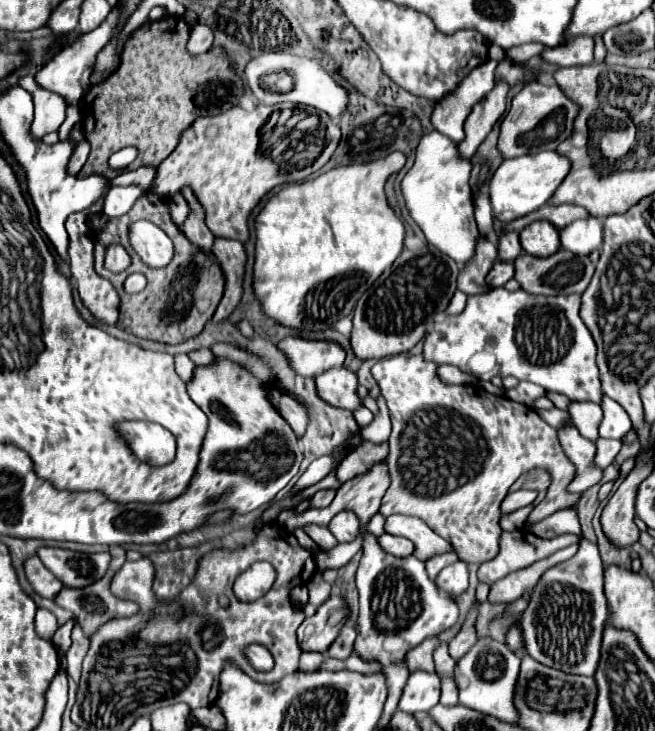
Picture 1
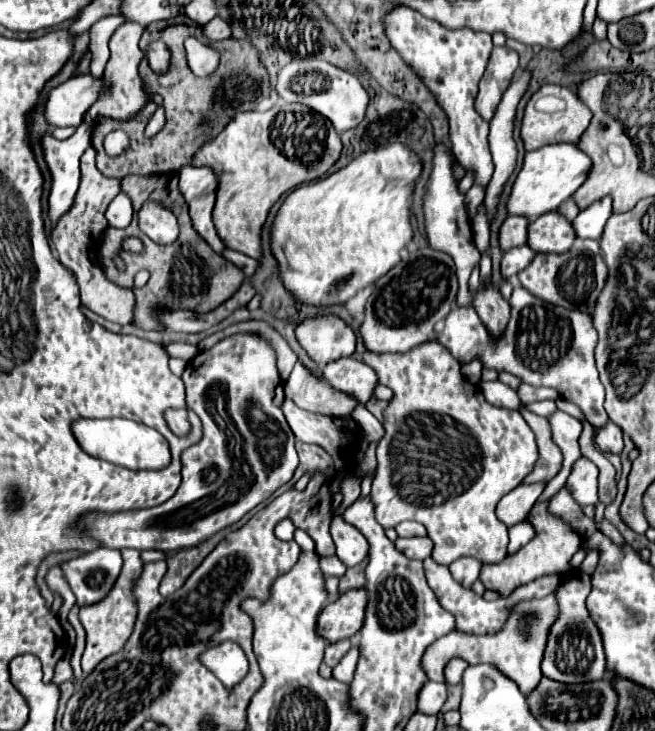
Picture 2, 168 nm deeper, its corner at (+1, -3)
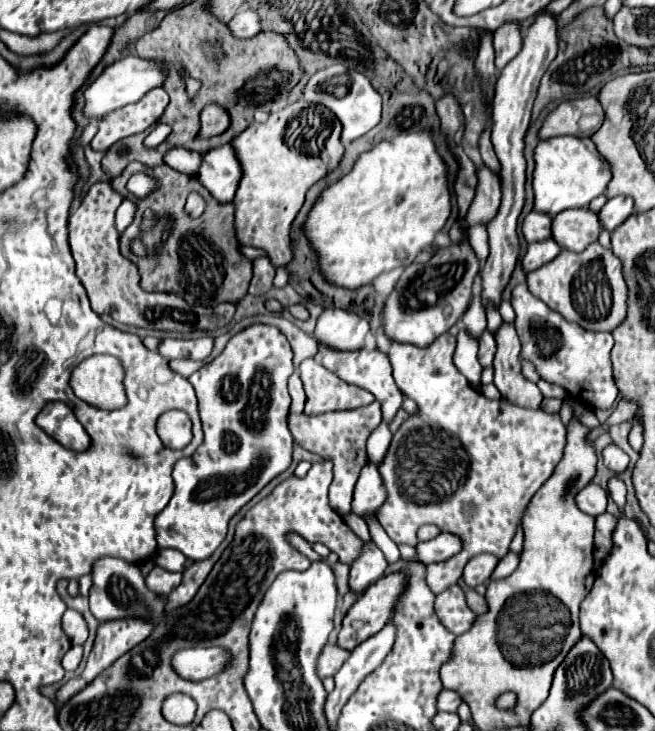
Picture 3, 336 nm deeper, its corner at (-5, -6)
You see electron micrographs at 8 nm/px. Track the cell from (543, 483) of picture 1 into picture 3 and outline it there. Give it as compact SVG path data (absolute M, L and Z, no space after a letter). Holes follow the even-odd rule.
M503 322L495 332L497 354L495 354L495 386L513 404L523 408L541 408L541 392L537 384L527 382L521 376L521 342L517 338L515 324Z

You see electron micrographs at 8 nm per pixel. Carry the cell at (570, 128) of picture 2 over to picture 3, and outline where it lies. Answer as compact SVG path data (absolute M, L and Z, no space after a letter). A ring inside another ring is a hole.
M595 96L559 102L539 128L539 140L555 136L593 136L603 124L603 108Z

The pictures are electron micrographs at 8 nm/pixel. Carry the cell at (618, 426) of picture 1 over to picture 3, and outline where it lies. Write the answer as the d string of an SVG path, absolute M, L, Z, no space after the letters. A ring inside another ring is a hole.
M609 444L603 450L603 462L607 468L611 468L615 472L623 472L629 464L629 456L617 444Z

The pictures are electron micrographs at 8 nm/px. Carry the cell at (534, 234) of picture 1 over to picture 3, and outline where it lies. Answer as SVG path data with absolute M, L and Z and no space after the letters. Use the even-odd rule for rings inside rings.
M589 208L565 210L551 222L551 236L561 244L563 250L581 252L591 242L597 240L601 232L601 224L595 212Z

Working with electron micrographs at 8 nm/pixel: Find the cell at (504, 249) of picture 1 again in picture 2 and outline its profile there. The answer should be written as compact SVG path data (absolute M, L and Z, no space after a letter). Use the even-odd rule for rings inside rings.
M523 215L507 217L505 223L501 225L501 233L499 233L501 249L507 251L513 247L525 245L527 243L527 225L529 225L529 219Z

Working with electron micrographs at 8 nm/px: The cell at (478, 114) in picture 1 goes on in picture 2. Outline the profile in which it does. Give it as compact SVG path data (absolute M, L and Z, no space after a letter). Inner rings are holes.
M493 47L487 69L479 81L479 95L477 95L477 113L489 121L493 117L495 105L499 103L499 97L503 95L503 89L507 89L509 79L519 69L519 57L509 47Z

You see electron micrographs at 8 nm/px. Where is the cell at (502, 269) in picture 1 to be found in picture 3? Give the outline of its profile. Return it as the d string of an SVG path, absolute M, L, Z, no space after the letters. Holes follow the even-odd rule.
M545 240L545 242L535 242L535 244L529 244L523 260L521 260L521 266L523 266L523 272L531 272L543 264L547 264L549 260L553 260L557 254L561 252L561 248L553 242L553 240Z

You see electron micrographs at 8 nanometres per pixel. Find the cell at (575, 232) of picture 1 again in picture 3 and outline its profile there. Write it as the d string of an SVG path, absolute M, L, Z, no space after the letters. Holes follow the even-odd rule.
M627 196L611 198L599 212L599 222L603 230L615 230L633 212L633 200Z

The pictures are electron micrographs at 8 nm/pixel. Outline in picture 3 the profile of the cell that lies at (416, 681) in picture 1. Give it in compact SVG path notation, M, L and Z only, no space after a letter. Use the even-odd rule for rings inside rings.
M443 688L443 692L437 696L437 710L441 712L457 712L459 704L461 704L461 696L455 690Z

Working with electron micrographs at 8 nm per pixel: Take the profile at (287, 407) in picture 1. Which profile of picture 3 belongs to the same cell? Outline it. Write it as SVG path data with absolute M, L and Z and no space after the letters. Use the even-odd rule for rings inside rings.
M375 400L369 406L357 408L357 410L345 410L345 412L327 412L319 416L305 416L291 412L288 416L288 427L295 438L295 442L313 452L319 454L321 458L327 458L333 462L333 482L329 488L329 504L337 514L347 514L351 510L351 500L353 500L353 488L357 482L357 476L361 468L367 464L367 452L365 452L365 442L369 434L381 424L381 408L379 402Z

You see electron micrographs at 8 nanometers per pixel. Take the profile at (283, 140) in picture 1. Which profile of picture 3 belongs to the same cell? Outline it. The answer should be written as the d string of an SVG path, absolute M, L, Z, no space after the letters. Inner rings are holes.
M297 100L265 122L249 124L231 146L243 170L233 198L235 236L239 244L263 250L273 266L285 266L293 256L289 226L305 200L305 192L327 172L335 170L343 158L341 122L325 106Z

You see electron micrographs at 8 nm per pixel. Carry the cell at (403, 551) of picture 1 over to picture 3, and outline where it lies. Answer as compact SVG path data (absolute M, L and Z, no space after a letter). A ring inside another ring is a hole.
M441 532L439 536L435 536L433 540L427 540L427 542L419 542L415 546L417 550L417 558L423 562L423 564L431 564L431 562L443 562L451 556L455 556L459 550L461 550L461 540L453 534L447 534L447 532Z

